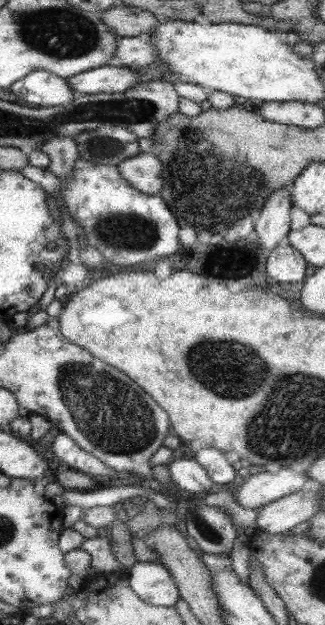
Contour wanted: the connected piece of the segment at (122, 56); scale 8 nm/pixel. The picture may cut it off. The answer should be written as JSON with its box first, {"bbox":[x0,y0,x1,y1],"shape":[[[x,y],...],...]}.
{"bbox":[111,36,156,70],"shape":[[[143,36],[120,37],[116,40],[116,54],[111,64],[128,70],[139,70],[156,60],[155,55],[156,49]]]}

